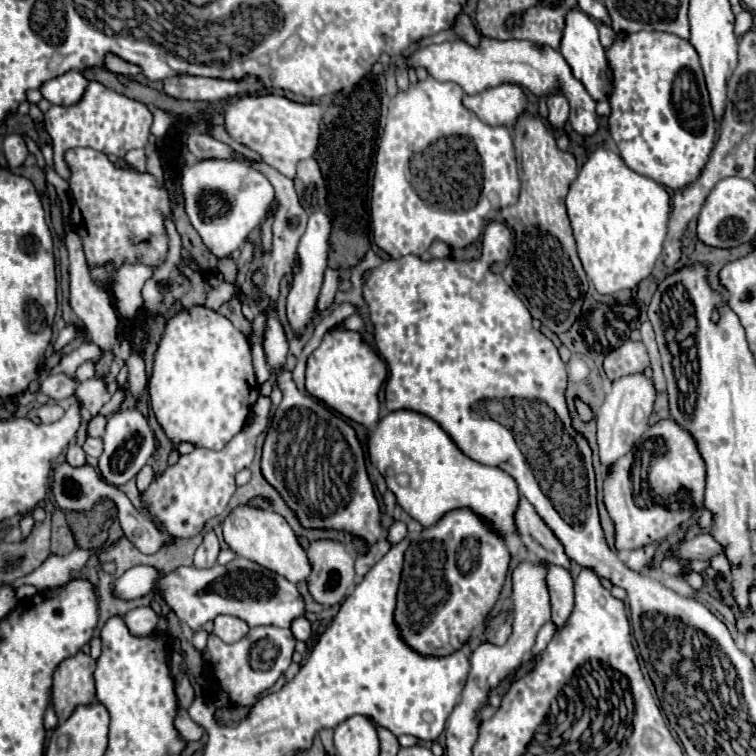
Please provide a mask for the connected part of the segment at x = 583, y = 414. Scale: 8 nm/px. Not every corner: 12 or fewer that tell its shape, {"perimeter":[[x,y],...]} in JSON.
{"perimeter":[[574,398],[574,406],[582,422],[594,418],[594,408],[580,398]]}

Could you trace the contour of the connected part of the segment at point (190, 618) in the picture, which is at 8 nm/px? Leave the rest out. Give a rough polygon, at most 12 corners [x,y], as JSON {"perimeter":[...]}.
{"perimeter":[[242,556],[166,574],[134,566],[120,600],[160,594],[180,622],[220,614],[290,628],[304,616],[292,582]]}

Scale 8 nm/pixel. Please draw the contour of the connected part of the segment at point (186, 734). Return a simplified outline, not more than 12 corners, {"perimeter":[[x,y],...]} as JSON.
{"perimeter":[[184,708],[176,710],[175,727],[186,741],[204,734]]}

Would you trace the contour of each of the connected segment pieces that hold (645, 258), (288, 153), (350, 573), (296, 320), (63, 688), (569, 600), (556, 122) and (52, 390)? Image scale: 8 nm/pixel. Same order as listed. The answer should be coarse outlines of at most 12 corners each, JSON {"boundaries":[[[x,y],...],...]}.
{"boundaries":[[[596,148],[566,210],[600,294],[662,254],[664,186]],[[274,94],[224,110],[236,142],[294,178],[316,152],[322,106]],[[340,542],[308,548],[308,592],[340,604],[354,586],[354,556]],[[308,218],[298,244],[300,270],[286,304],[290,326],[304,332],[328,268],[330,220]],[[84,652],[58,664],[52,702],[60,724],[96,700],[96,662]],[[548,566],[552,622],[564,628],[574,608],[568,570]],[[562,94],[548,96],[550,126],[562,130],[570,112]],[[48,374],[40,392],[54,402],[76,392],[76,380]]]}

